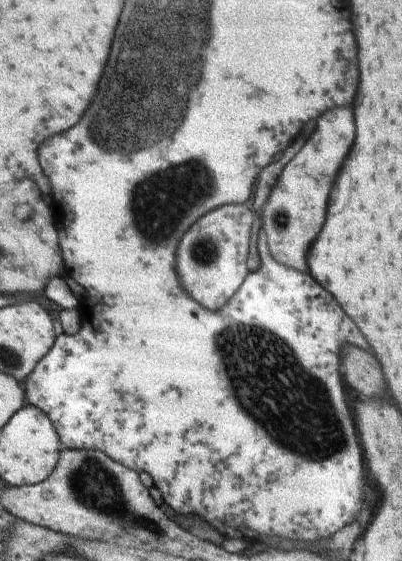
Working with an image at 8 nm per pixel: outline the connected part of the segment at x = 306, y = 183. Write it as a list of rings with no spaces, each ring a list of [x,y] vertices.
[[[331,109],[315,120],[314,130],[307,137],[301,151],[283,167],[261,209],[261,228],[266,235],[269,255],[281,265],[308,273],[307,249],[313,243],[325,221],[327,195],[333,179],[353,143],[351,109]]]

